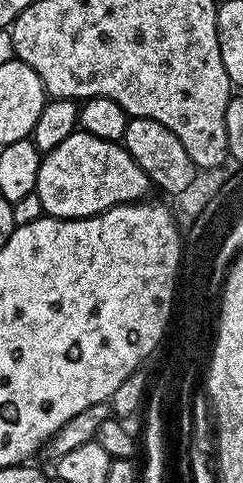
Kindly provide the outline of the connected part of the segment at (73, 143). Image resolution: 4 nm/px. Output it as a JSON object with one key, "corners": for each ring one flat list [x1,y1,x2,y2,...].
{"corners":[[76,129,69,137,65,137,65,141,61,141,61,145,57,145,57,149,46,152,40,158,35,192,37,197,41,197,43,210,50,218,87,219,90,215,99,215,102,211,109,210,110,207,120,207,122,203,146,200,147,190,152,190,152,187,153,184,149,177,145,177,141,165,137,165,137,161,129,157,129,153,122,145,110,143,101,137,93,137]]}

